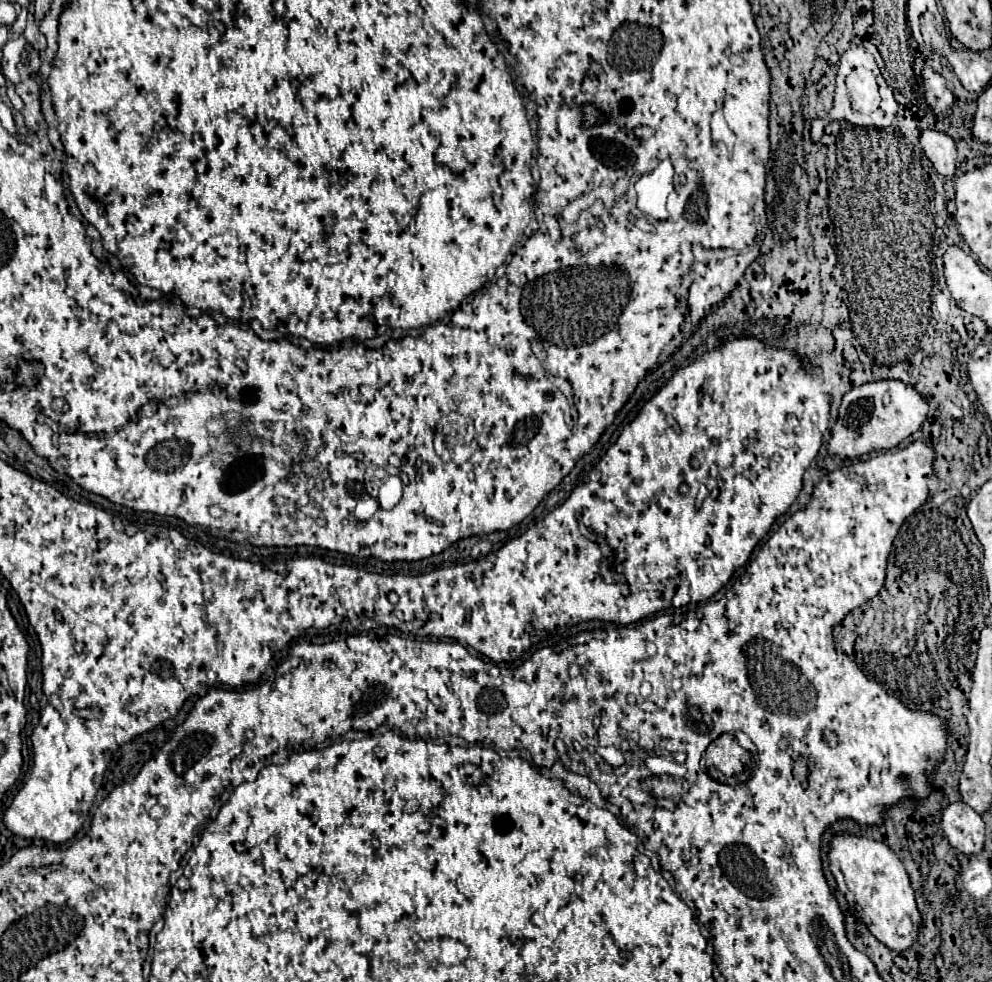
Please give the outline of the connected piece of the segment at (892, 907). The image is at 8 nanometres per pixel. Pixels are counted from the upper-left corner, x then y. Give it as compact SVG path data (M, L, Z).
M833 835L827 857L839 891L847 897L847 903L867 929L889 949L909 949L917 939L921 915L915 905L909 875L899 857L885 843L861 835Z

